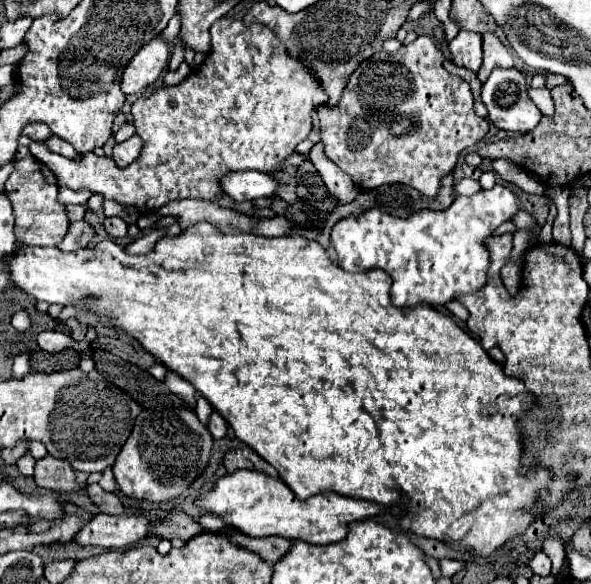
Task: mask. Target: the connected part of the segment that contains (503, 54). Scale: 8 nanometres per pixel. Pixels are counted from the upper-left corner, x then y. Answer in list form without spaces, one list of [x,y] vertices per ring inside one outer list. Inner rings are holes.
[[[494,32],[482,34],[482,46],[484,46],[484,62],[478,72],[478,80],[486,82],[490,72],[496,66],[508,66],[512,62],[512,56],[510,56],[510,50],[500,42],[500,38]]]

